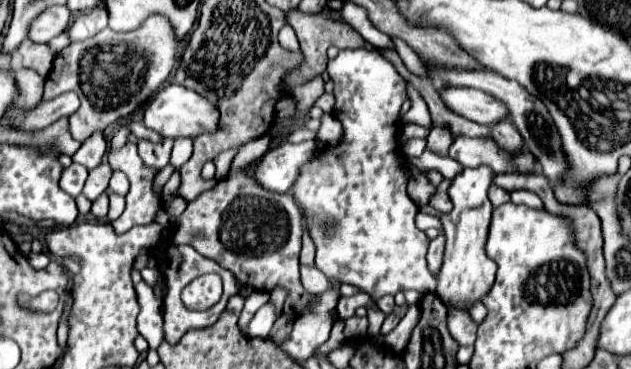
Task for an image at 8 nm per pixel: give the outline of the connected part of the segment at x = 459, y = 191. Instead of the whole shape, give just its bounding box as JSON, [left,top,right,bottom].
[420,167,497,311]

